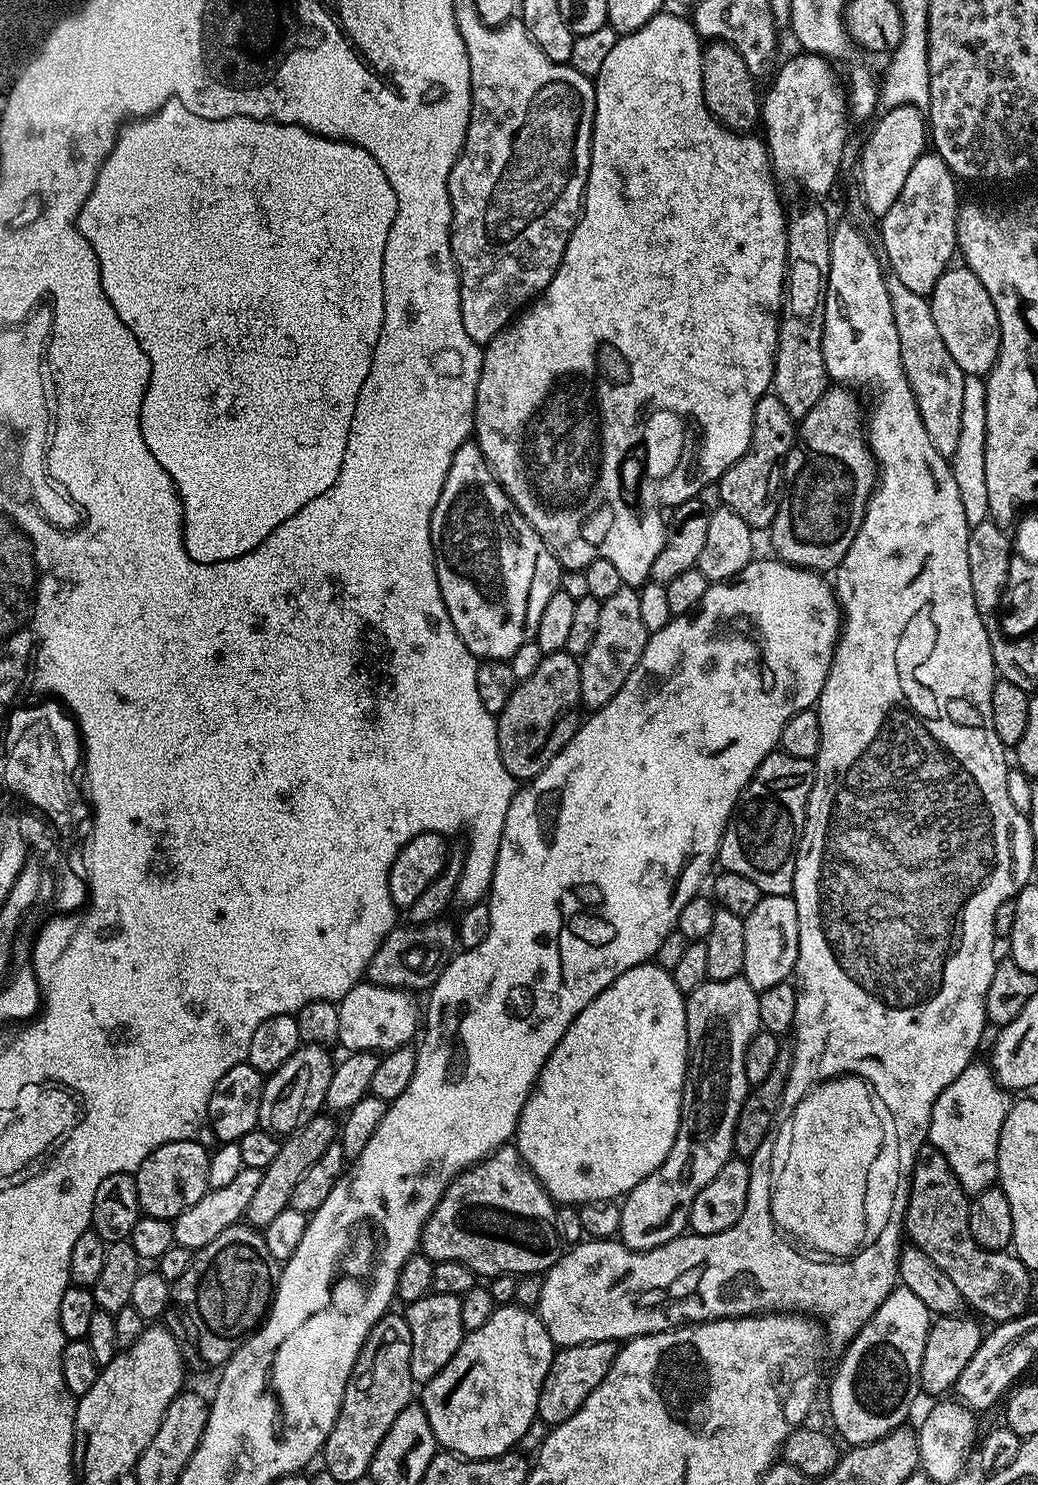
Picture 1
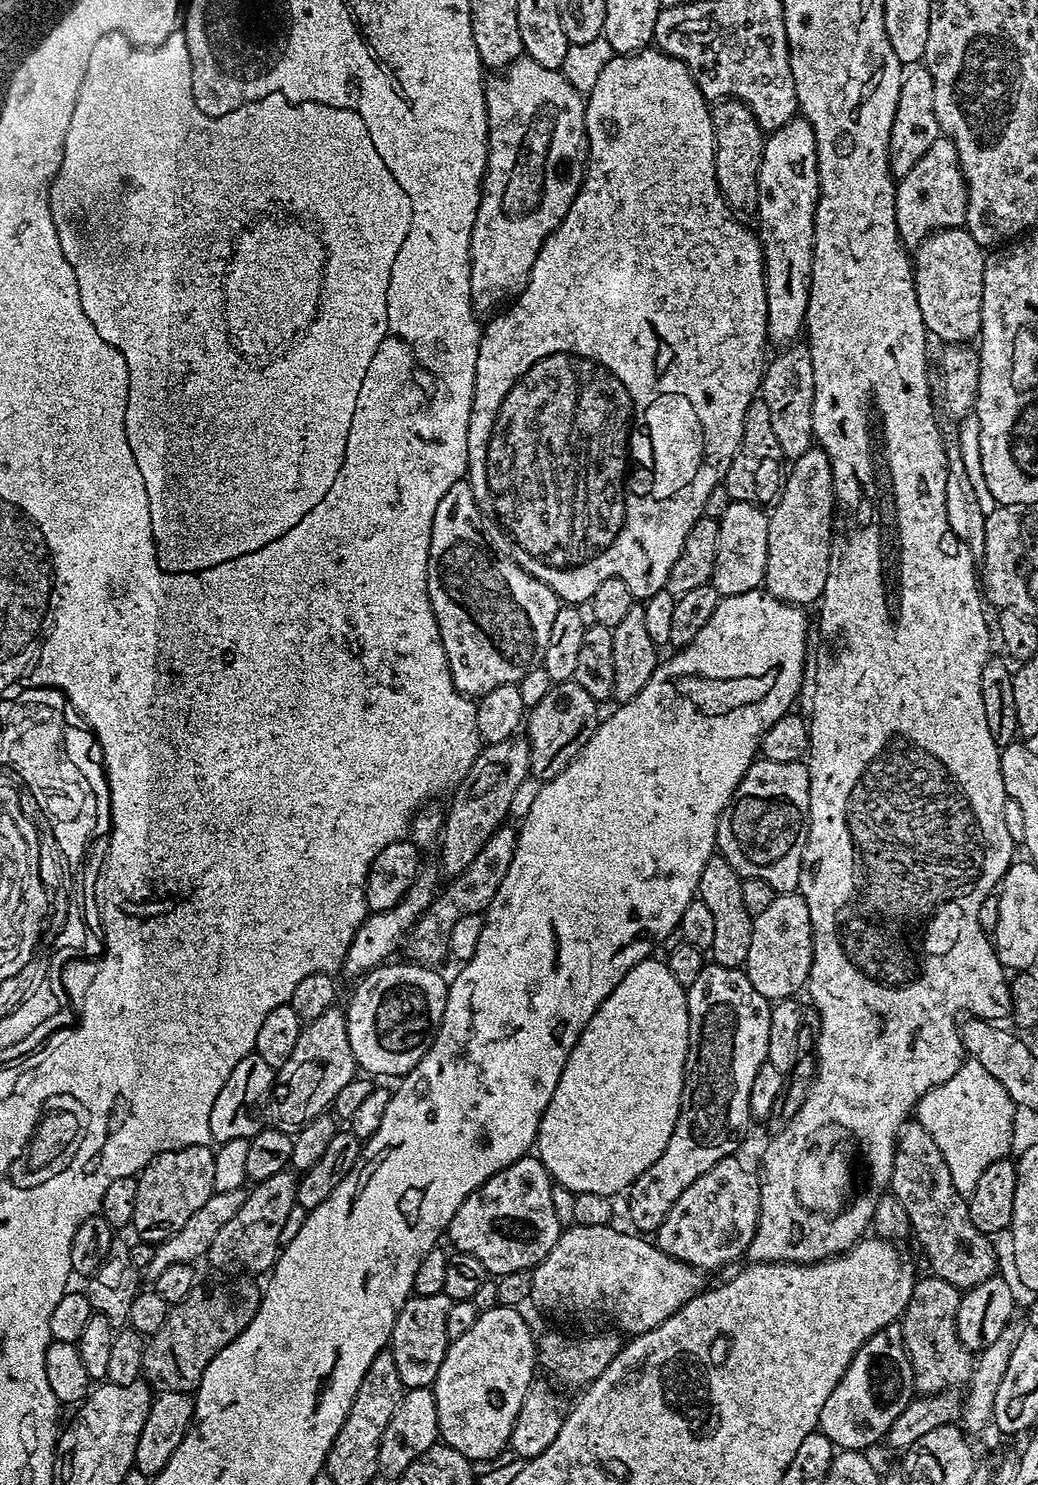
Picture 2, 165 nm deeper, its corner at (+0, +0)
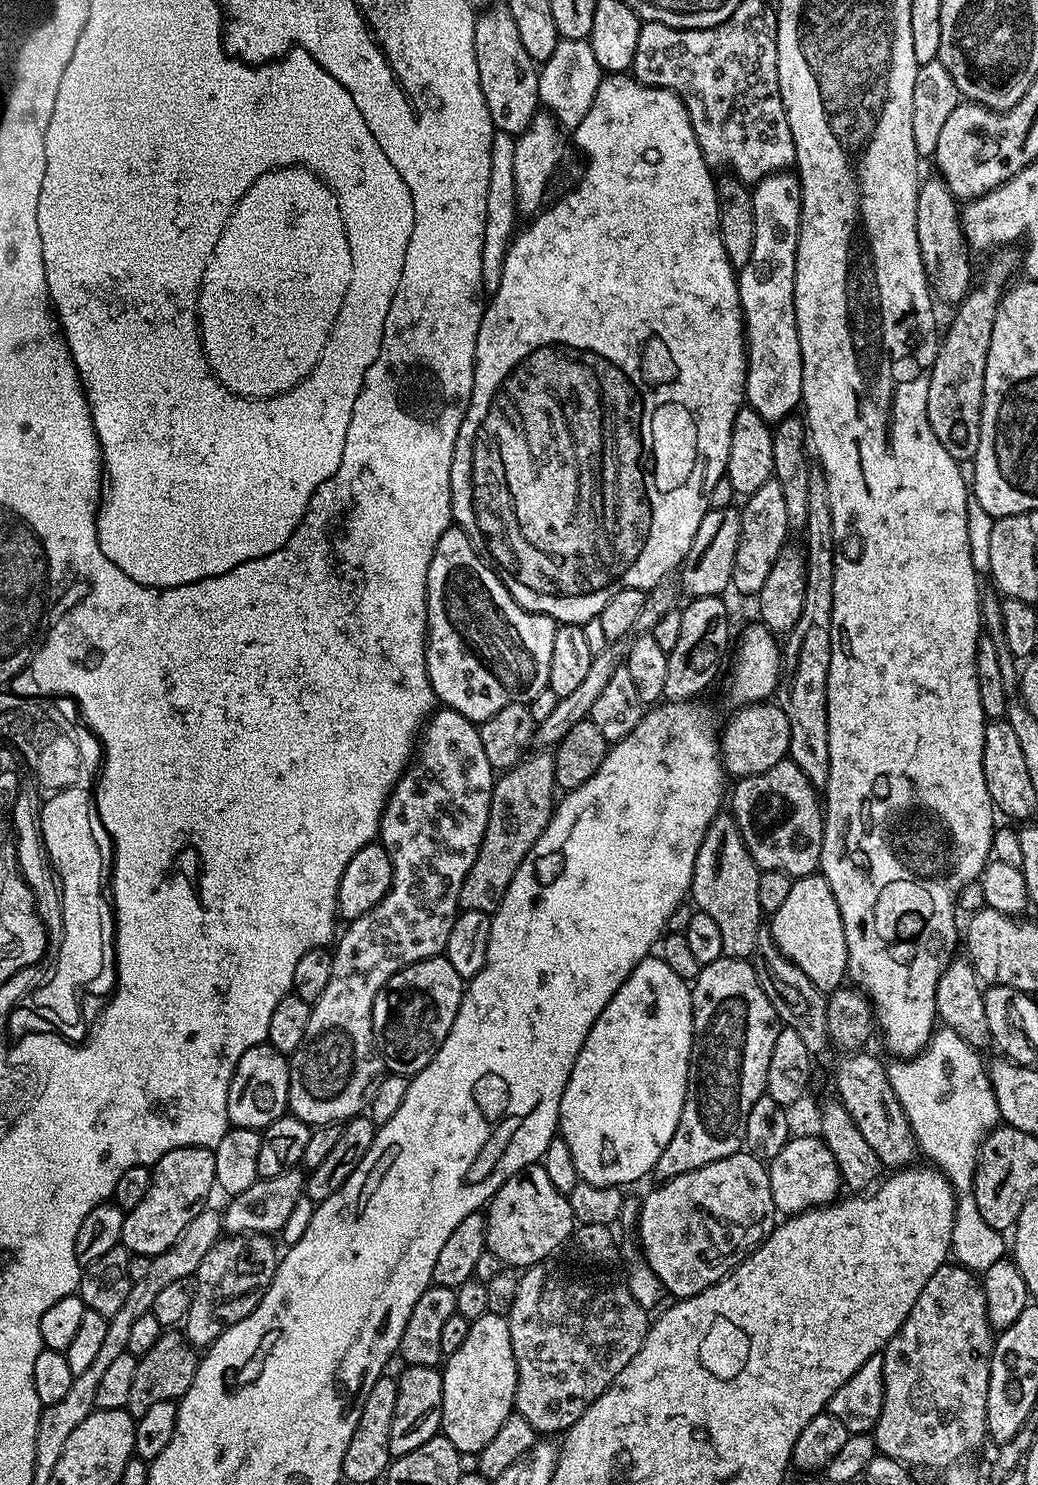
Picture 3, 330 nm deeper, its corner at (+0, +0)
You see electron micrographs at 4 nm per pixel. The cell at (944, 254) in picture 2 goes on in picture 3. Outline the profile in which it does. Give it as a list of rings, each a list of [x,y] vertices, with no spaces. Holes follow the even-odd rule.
[[[939,175],[921,179],[916,203],[916,229],[918,246],[922,250],[924,272],[928,275],[929,285],[937,301],[945,300],[949,306],[955,306],[968,295],[973,287],[972,260],[967,240],[964,238],[964,227],[960,225],[961,209],[956,195],[946,186]]]

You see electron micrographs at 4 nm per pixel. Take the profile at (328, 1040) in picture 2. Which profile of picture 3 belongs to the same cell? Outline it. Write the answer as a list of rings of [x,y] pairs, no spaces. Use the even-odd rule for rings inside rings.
[[[450,707],[439,710],[423,725],[414,759],[389,791],[380,813],[378,842],[390,854],[390,890],[374,910],[345,927],[348,929],[340,941],[338,936],[330,982],[312,1004],[306,1038],[290,1053],[288,1107],[291,1115],[310,1126],[361,1115],[360,1107],[365,1107],[366,1097],[382,1072],[372,1025],[374,1000],[398,970],[443,953],[450,942],[450,926],[461,911],[462,882],[482,846],[494,770],[482,750],[479,727]]]

